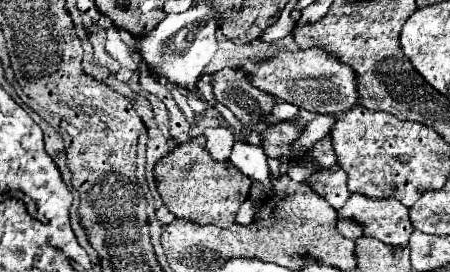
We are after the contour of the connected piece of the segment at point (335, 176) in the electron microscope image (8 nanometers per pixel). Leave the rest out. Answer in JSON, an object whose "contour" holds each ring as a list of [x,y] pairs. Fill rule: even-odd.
{"contour":[[[324,170],[320,174],[314,174],[310,178],[310,182],[314,184],[314,190],[332,204],[332,208],[342,208],[346,198],[350,196],[350,192],[346,188],[344,170]]]}

